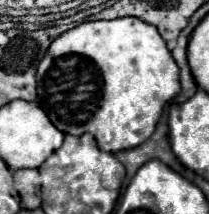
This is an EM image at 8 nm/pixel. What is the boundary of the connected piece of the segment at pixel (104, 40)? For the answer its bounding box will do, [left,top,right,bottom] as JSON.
[37,18,181,152]

